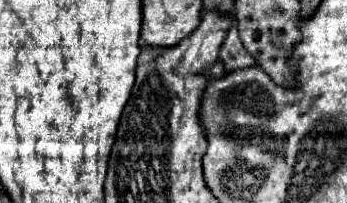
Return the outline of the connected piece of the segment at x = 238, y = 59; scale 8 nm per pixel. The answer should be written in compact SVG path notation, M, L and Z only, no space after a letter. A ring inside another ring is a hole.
M233 18L231 32L227 34L227 40L223 42L223 48L219 52L219 60L225 62L225 72L233 72L239 68L249 68L255 64L255 58L243 48L239 34L237 34L237 22Z

